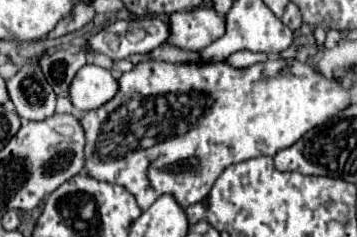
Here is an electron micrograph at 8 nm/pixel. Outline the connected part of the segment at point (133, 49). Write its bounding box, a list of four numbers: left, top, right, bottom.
[89,17,169,61]

